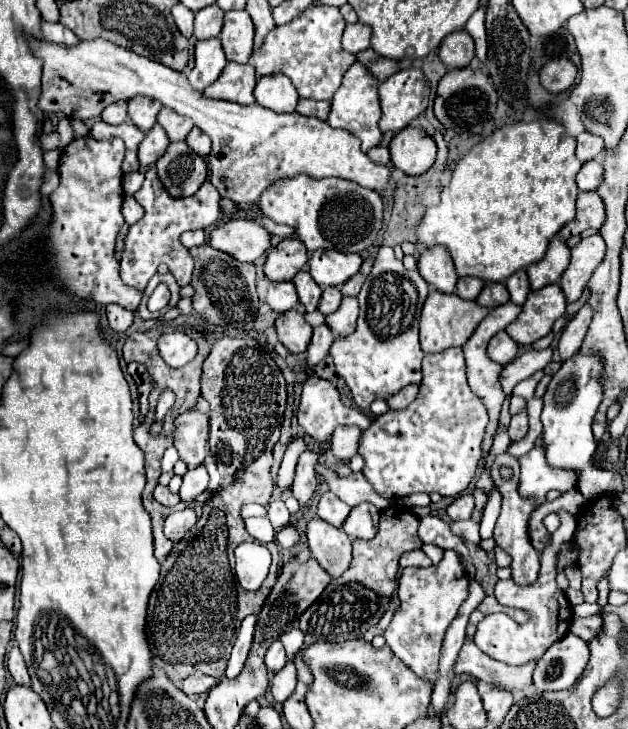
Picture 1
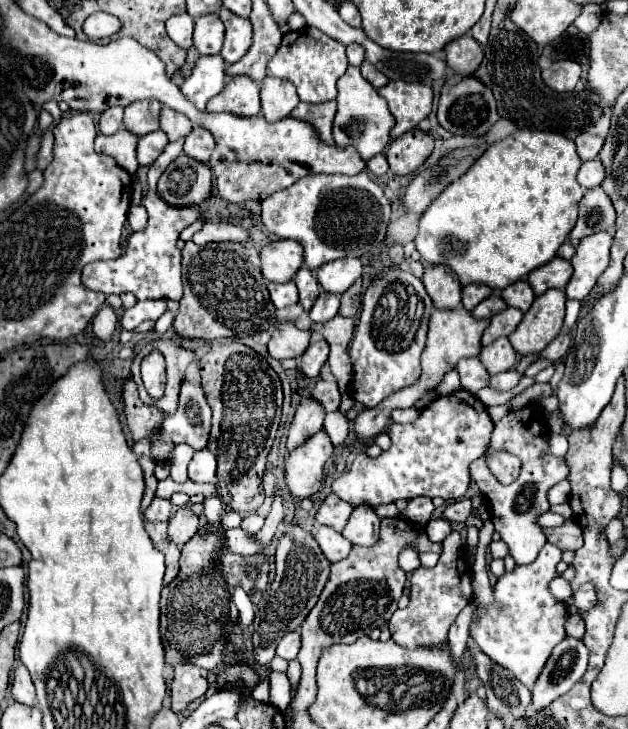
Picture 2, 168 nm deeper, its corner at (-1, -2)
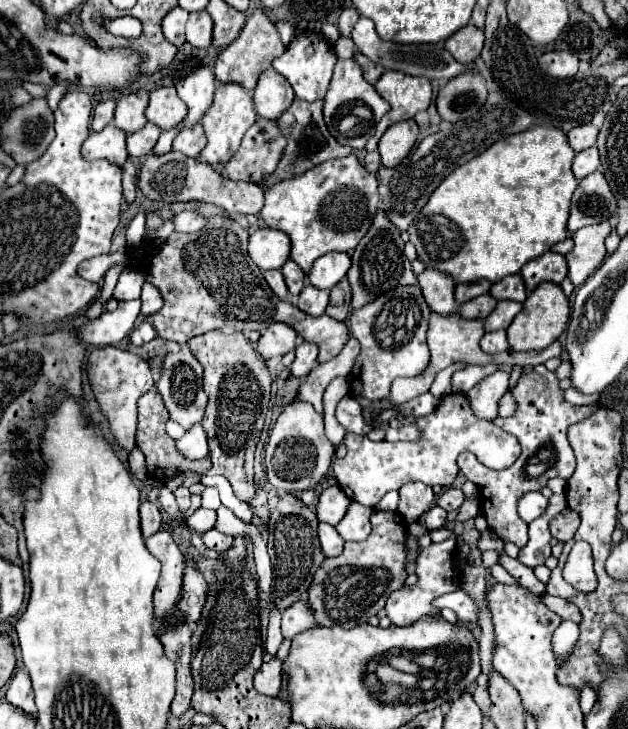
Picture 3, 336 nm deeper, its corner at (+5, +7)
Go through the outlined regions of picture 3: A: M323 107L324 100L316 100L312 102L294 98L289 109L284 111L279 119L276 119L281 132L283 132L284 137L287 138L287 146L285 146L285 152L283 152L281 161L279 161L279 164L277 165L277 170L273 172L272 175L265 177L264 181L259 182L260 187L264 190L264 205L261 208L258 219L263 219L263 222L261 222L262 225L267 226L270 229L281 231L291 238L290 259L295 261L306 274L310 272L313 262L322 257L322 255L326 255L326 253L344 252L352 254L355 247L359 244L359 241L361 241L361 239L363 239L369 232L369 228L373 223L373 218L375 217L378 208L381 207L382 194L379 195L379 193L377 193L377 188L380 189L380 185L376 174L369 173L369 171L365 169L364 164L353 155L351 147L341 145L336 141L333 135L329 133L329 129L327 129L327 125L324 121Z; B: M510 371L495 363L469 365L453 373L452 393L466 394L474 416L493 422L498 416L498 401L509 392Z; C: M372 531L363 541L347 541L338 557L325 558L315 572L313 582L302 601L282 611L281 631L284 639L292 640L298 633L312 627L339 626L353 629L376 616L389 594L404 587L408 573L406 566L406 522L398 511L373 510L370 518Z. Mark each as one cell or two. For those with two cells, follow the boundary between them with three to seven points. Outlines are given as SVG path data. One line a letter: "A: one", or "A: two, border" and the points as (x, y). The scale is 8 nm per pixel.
A: two, border (351, 153), (342, 157), (324, 160), (308, 168), (303, 173), (282, 178), (264, 190)
B: two, border (499, 367), (481, 378), (465, 393)
C: two, border (307, 594), (307, 608), (311, 612), (312, 619), (316, 625)

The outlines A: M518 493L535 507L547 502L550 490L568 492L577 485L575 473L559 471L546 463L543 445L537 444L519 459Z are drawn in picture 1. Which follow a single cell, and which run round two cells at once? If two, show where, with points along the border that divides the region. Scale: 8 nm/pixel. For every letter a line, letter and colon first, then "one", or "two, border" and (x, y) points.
A: one

